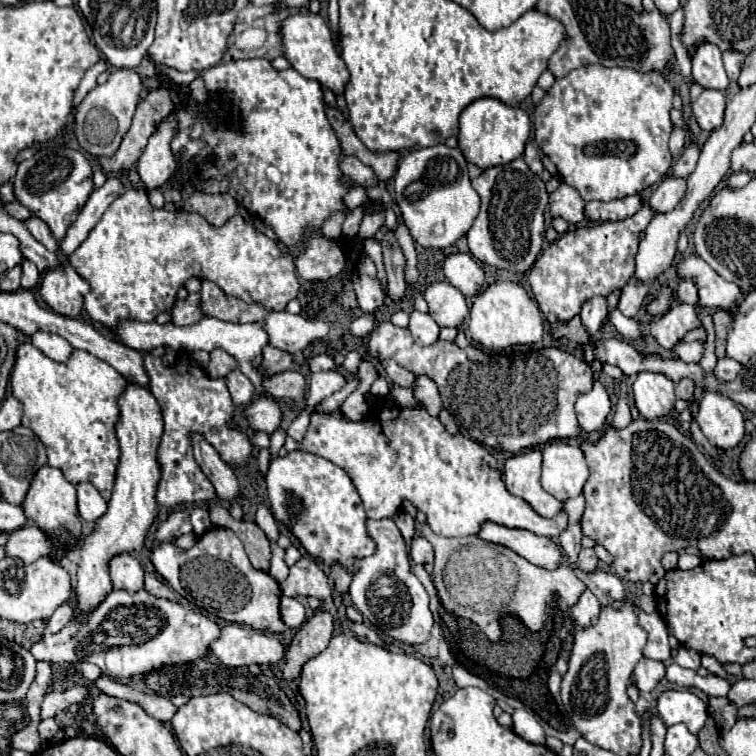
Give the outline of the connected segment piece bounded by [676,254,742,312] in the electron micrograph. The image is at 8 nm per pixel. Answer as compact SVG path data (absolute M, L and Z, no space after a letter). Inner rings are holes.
M696 254L676 262L676 272L680 278L692 278L698 284L700 304L708 308L722 308L726 312L734 312L738 308L742 288L734 286L734 282L726 282Z

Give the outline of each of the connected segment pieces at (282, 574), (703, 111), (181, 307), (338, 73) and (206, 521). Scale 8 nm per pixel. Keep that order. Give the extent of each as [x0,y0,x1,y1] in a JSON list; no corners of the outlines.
[[268,544,288,582],[692,90,726,130],[172,292,204,326],[282,10,350,94],[190,506,210,534]]

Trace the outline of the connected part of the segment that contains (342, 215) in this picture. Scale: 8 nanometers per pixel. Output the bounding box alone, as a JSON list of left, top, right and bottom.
[321,212,349,240]

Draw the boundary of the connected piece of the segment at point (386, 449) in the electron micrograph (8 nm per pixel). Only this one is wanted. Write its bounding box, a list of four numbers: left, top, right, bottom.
[284,406,566,538]

